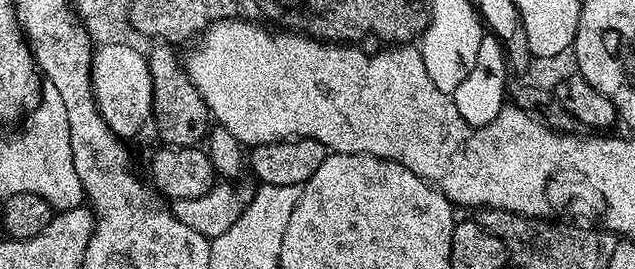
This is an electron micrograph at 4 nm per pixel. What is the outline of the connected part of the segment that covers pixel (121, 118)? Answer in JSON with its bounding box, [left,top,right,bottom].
[89,45,153,140]

